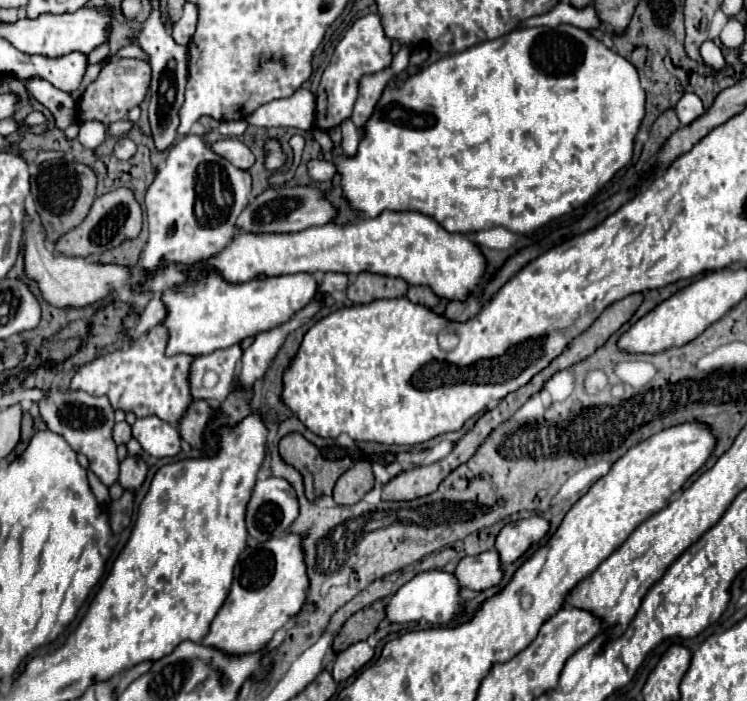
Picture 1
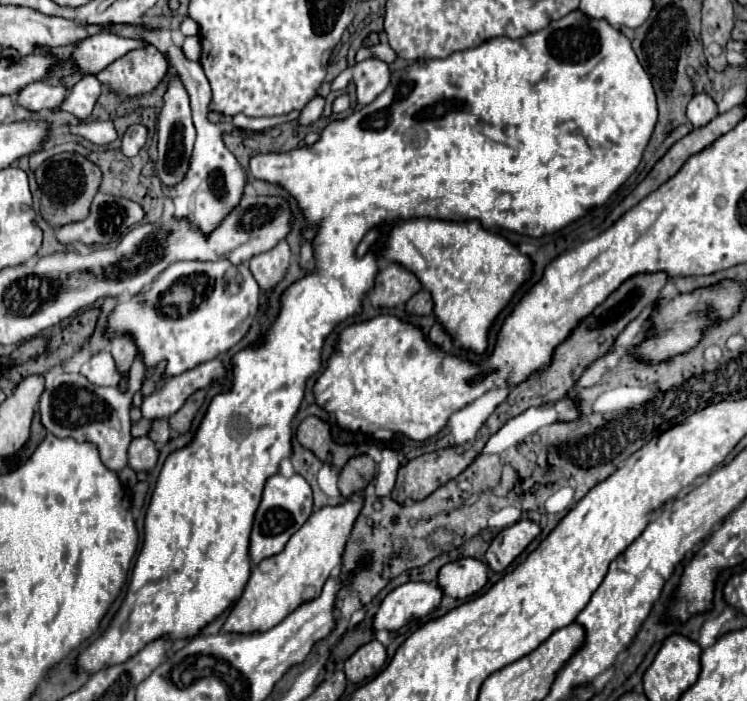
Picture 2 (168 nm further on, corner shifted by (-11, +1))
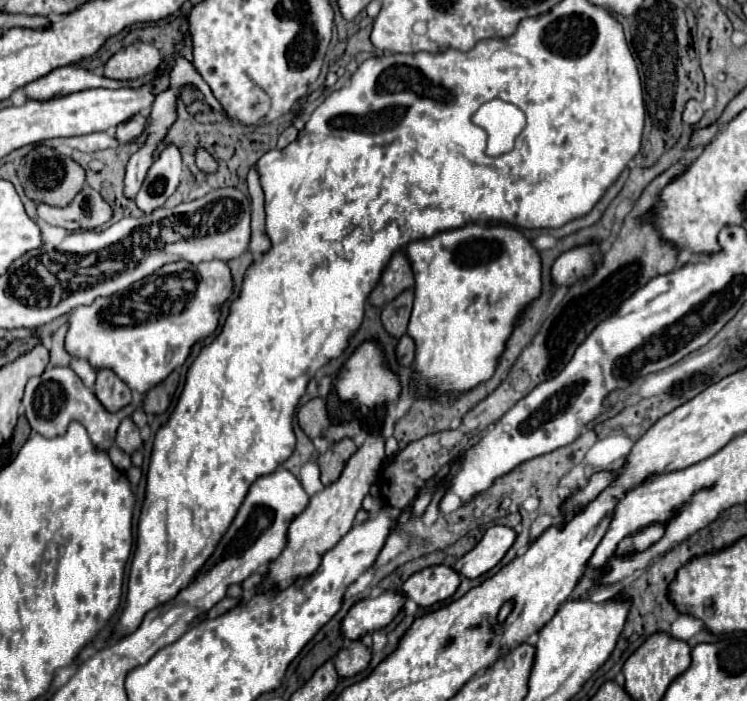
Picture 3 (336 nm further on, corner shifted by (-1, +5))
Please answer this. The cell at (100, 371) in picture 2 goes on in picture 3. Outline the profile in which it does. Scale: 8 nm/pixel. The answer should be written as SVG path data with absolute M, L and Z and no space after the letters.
M73 359L73 361L71 361L71 369L81 377L81 381L83 381L89 389L95 385L95 369L93 369L87 361Z

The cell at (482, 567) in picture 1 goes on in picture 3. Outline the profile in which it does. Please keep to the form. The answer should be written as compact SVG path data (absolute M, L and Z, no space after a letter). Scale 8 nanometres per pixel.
M435 565L435 567L427 567L419 573L413 573L403 585L401 585L401 593L415 601L419 607L431 607L439 601L449 599L457 585L459 585L459 573L453 567L445 567L445 565Z

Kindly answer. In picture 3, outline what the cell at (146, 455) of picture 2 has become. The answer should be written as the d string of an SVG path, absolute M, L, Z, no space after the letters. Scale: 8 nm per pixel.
M125 417L125 419L119 423L115 443L117 443L127 455L133 455L133 453L141 447L141 435L139 435L137 425L131 421L131 417Z

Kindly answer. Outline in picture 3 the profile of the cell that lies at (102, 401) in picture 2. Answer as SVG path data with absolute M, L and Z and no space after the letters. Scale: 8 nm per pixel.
M69 367L45 369L43 375L31 377L25 387L23 407L25 407L25 417L31 425L31 429L37 431L39 435L43 435L43 437L63 435L71 421L79 421L87 429L91 441L99 449L107 449L113 443L117 425L121 423L121 417L125 417L123 411L121 413L105 413L105 409L101 409L101 405L97 405L97 397L93 397L93 391L87 389L81 383L81 379L75 375L75 371Z

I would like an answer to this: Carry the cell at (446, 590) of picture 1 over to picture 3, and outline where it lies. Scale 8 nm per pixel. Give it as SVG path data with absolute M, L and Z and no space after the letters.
M385 591L373 599L357 601L341 621L343 639L361 639L367 633L379 631L393 621L403 607L405 597L395 591Z

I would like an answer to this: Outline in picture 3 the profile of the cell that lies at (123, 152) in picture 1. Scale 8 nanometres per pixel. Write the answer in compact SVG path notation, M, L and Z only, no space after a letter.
M133 115L129 121L123 121L121 125L117 125L117 141L119 143L129 143L129 141L135 141L143 129L145 129L145 123L147 119L143 115Z

